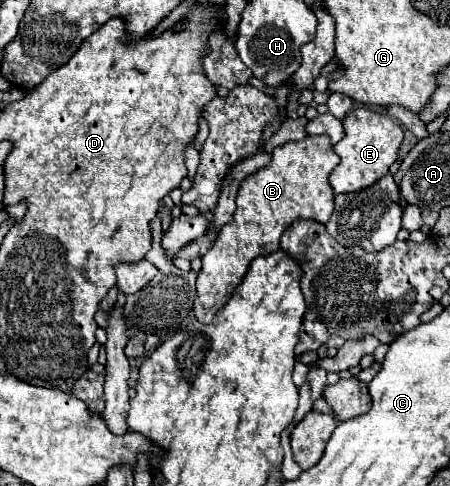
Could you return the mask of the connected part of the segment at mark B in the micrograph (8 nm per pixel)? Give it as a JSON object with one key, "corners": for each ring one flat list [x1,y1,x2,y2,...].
{"corners":[[307,136,299,142,287,142,285,146,279,146,273,150,273,160,263,170,247,176,237,192,237,210,233,214,233,220,225,224,219,232,219,238,213,242,209,252,203,256,203,268,197,278,197,298,193,314,201,324,211,324,215,312,223,308,223,304,231,298,233,290,243,280,245,272,249,270,249,264,257,256,265,256,279,250,279,238,281,234,299,218,309,218,319,224,327,224,331,212,333,212,333,190,329,186,329,174,339,164,339,156,333,152,333,146,329,144,327,136]]}

